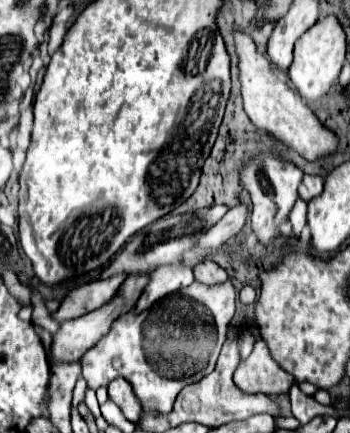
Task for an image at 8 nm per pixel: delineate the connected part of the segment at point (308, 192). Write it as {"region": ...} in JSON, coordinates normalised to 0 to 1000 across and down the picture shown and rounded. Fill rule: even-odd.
{"region":[[[874,404],[863,427],[857,427],[857,455],[880,469],[886,460],[909,455],[920,446],[920,427],[926,427],[926,413],[920,409],[886,409]]]}

